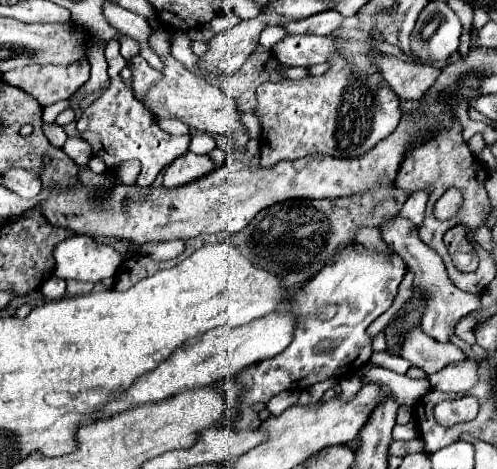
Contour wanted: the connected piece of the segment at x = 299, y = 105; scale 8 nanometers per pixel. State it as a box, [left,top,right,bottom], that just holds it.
[256,37,400,167]

